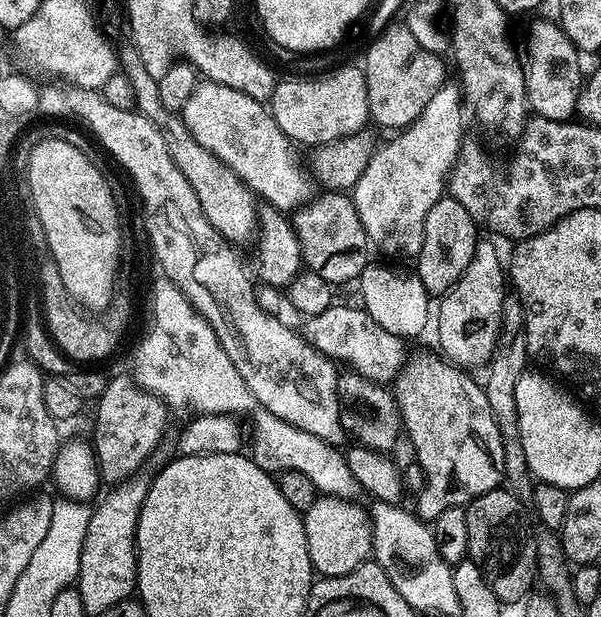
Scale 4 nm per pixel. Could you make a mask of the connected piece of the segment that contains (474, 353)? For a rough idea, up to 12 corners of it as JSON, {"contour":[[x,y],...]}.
{"contour":[[489,239],[436,305],[447,361],[494,356],[508,273]]}

